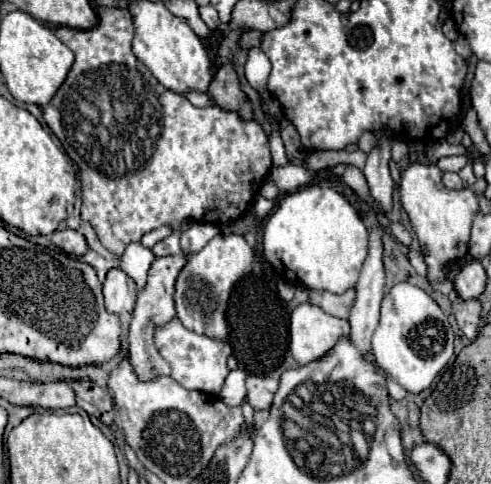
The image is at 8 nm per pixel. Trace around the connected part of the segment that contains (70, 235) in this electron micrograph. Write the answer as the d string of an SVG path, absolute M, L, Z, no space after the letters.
M59 229L59 231L55 231L51 235L51 243L57 245L59 249L63 249L65 253L77 255L77 257L81 257L81 255L85 255L89 251L85 237L81 233L77 233L77 231L73 231L73 229Z

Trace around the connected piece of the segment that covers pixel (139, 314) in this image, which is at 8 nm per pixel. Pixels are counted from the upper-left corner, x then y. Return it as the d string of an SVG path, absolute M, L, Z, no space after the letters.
M179 251L175 255L167 255L167 257L157 257L155 263L149 269L149 279L147 279L147 287L139 293L137 297L137 305L133 311L133 321L131 321L131 331L129 331L129 359L133 361L133 369L135 373L147 381L149 377L157 377L157 375L171 375L171 367L169 363L159 355L159 351L153 345L153 327L159 323L167 323L169 319L175 317L175 281L181 273L181 269L187 265L187 253Z

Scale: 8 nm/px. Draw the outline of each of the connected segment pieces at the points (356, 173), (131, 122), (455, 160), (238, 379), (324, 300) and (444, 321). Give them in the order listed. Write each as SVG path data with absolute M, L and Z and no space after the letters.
M349 165L349 167L345 169L345 173L343 173L341 179L343 179L343 183L349 185L357 195L361 195L367 203L371 201L371 193L369 193L369 187L367 187L367 181L365 181L365 175L363 175L361 169Z
M97 5L97 15L99 15L99 23L93 29L73 29L73 27L57 27L55 35L75 53L75 63L65 79L65 83L59 87L59 91L55 93L55 97L45 105L43 109L43 119L49 125L49 129L57 135L57 139L61 141L63 149L67 151L67 155L77 163L79 173L81 173L81 217L85 221L89 221L95 231L99 241L113 251L115 255L121 255L123 249L133 243L139 241L145 233L169 223L173 229L177 229L185 219L195 219L195 221L209 221L209 223L227 223L231 219L241 217L249 207L253 197L259 193L261 189L261 181L265 179L265 175L271 169L271 153L269 153L269 137L263 131L261 123L257 123L255 119L245 121L241 119L237 113L233 111L225 111L217 105L213 107L193 107L183 95L177 95L169 89L165 89L147 69L143 71L137 57L131 53L131 39L133 39L133 21L129 19L129 11L121 9L121 7L105 7L105 5Z
M455 155L455 157L443 157L443 159L439 159L437 167L441 171L453 171L453 173L457 173L459 169L465 167L465 163L467 163L465 155Z
M235 369L227 375L225 379L225 385L219 393L219 399L229 405L229 407L239 407L243 397L245 397L247 389L245 389L245 373L241 369Z
M309 289L309 303L315 307L321 307L325 313L339 317L339 319L349 319L349 311L353 307L353 301L355 301L355 289L349 289L341 295Z
M395 283L381 303L381 319L373 335L377 365L409 393L425 391L453 355L453 327L441 307L417 285Z

